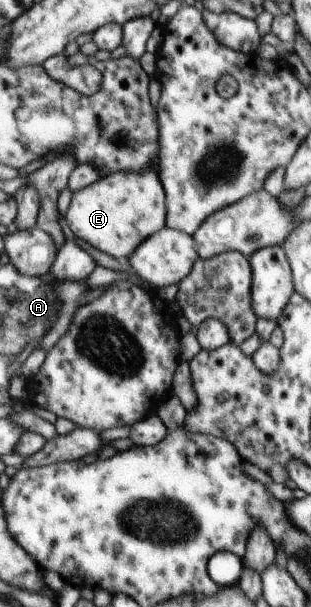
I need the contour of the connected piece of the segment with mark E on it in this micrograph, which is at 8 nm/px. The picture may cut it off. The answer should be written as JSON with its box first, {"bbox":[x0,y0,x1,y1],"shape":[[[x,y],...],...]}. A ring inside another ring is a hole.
{"bbox":[64,167,168,261],"shape":[[[151,167],[144,171],[110,173],[88,188],[81,189],[74,194],[64,220],[79,239],[117,260],[128,261],[150,237],[161,233],[168,226],[168,213],[168,194],[161,181],[159,169]]]}

